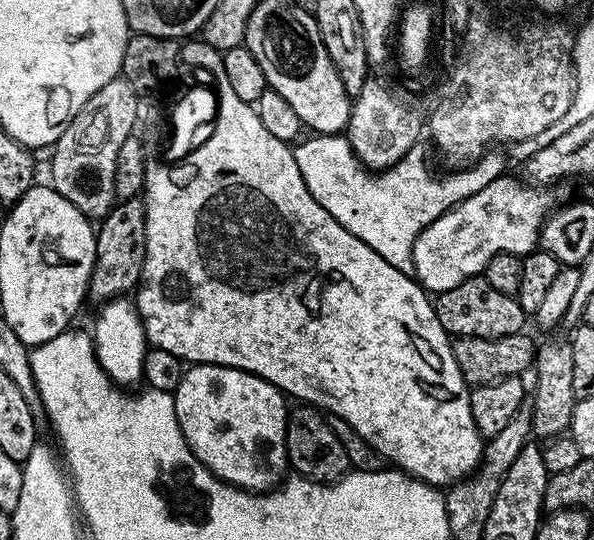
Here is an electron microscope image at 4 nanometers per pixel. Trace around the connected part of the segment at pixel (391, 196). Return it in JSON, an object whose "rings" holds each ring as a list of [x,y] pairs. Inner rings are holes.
{"rings":[[[312,133],[307,137],[301,138],[290,151],[296,162],[296,171],[302,173],[304,188],[314,197],[314,201],[318,201],[318,205],[322,205],[322,209],[326,209],[326,213],[330,213],[330,217],[334,217],[334,221],[338,221],[338,225],[354,233],[358,241],[366,241],[366,245],[370,245],[370,249],[374,249],[378,257],[382,257],[382,261],[390,261],[390,265],[394,265],[394,269],[399,271],[412,271],[414,241],[435,219],[445,215],[451,207],[457,207],[462,201],[474,197],[474,193],[482,193],[482,189],[486,189],[490,181],[499,179],[506,171],[504,155],[500,152],[503,150],[489,149],[475,165],[453,170],[456,172],[446,176],[444,180],[435,179],[428,168],[427,153],[423,151],[423,146],[417,145],[408,150],[406,157],[402,157],[392,167],[373,173],[358,161],[354,149],[343,134]]]}

